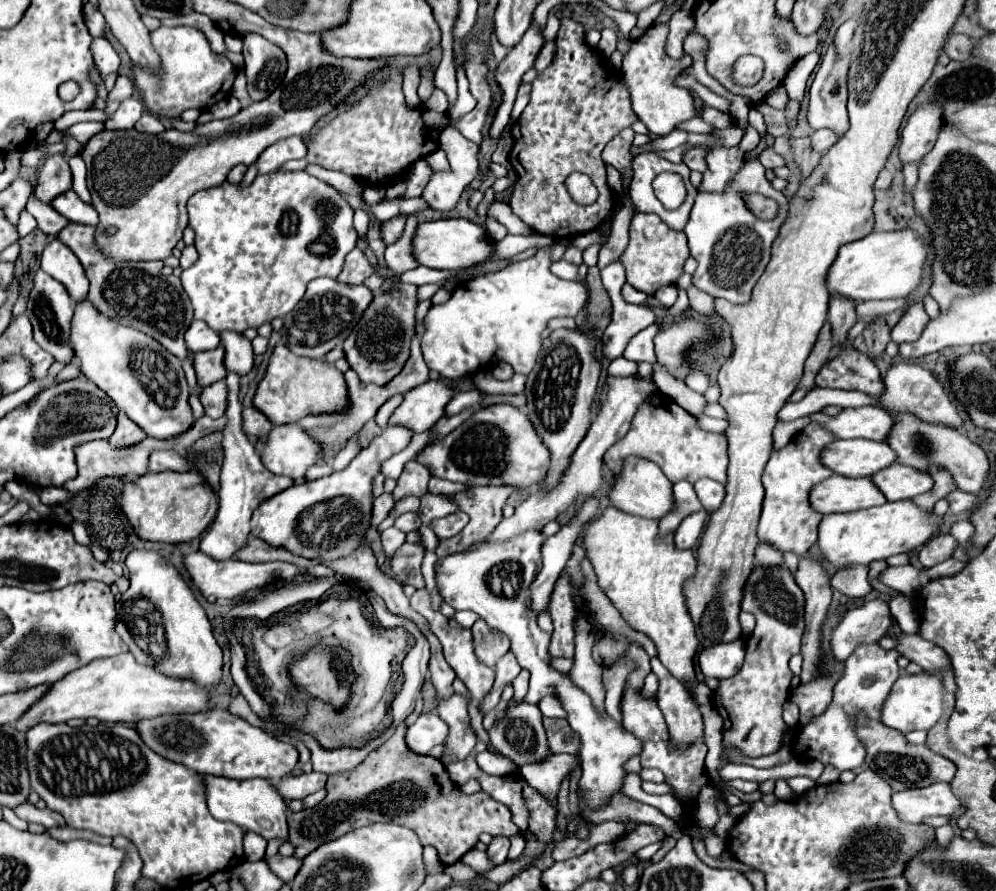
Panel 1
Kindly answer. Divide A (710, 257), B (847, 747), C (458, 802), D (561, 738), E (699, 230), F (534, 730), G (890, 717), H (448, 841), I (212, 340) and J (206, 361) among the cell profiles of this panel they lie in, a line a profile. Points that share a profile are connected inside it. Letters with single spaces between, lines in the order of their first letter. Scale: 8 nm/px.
A E
B
C H
D
F
G
I
J

